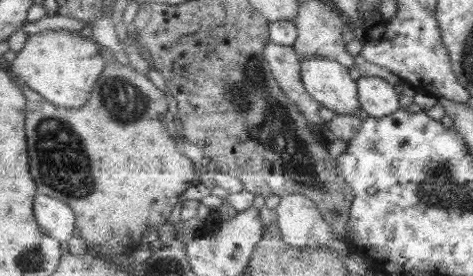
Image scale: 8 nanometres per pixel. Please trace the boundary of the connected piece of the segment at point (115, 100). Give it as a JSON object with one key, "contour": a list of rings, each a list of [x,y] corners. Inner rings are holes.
{"contour":[[[114,61],[107,65],[86,108],[66,108],[54,104],[26,84],[22,90],[28,97],[26,132],[30,140],[30,164],[34,180],[38,180],[38,192],[66,200],[66,204],[78,212],[75,236],[90,246],[96,246],[95,251],[105,255],[127,254],[132,246],[144,238],[146,230],[156,229],[166,223],[176,204],[182,202],[180,198],[184,192],[197,182],[198,170],[194,168],[194,162],[178,152],[176,138],[172,138],[160,118],[169,114],[164,92],[150,81],[146,73],[136,72],[129,64]]]}

